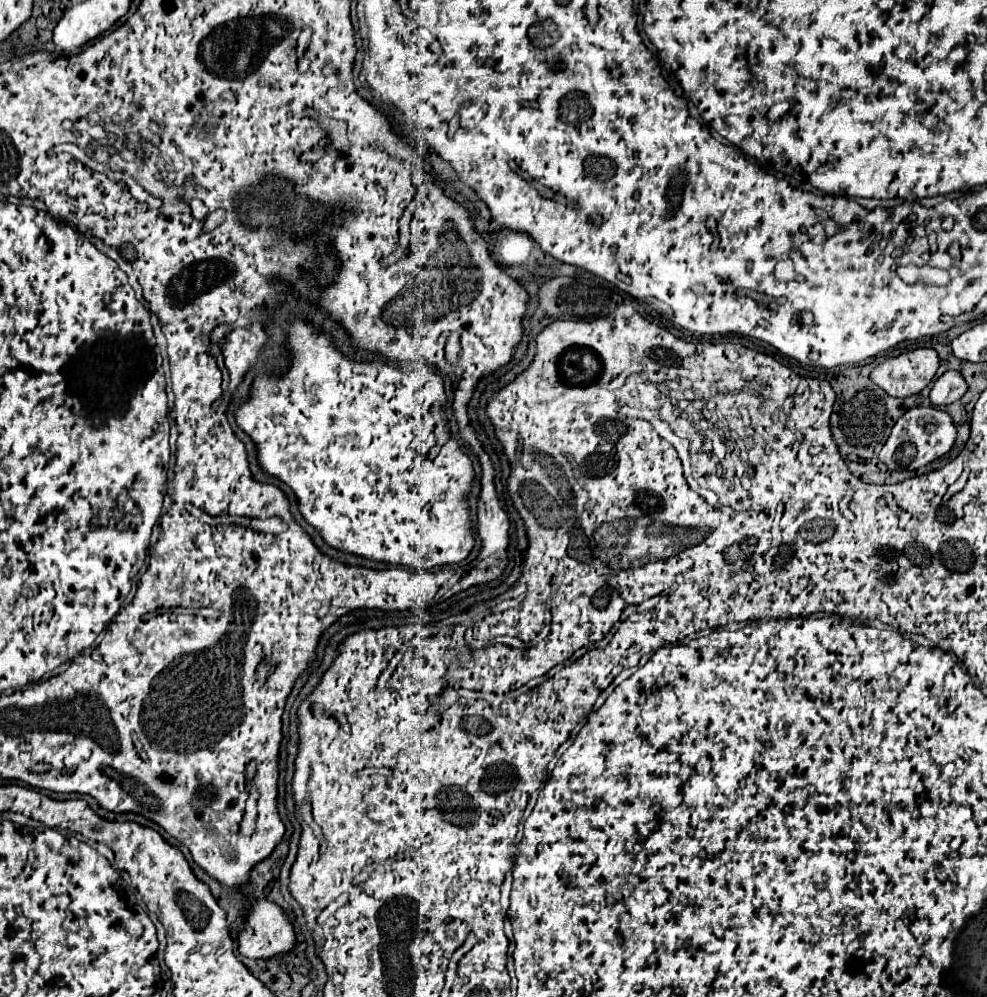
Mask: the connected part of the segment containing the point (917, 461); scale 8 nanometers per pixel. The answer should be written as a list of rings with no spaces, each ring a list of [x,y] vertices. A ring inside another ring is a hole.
[[[912,407],[896,421],[892,435],[880,451],[880,461],[892,471],[914,471],[946,455],[952,449],[956,435],[956,425],[946,411],[936,407]]]

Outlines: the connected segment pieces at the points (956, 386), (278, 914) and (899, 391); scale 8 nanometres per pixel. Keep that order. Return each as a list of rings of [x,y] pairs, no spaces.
[[[946,371],[934,381],[934,385],[930,389],[930,401],[936,407],[944,407],[944,405],[958,401],[964,393],[966,393],[966,381],[964,381],[962,373]]]
[[[256,899],[244,917],[244,925],[238,931],[236,943],[238,943],[238,953],[248,959],[272,959],[272,957],[282,957],[296,947],[296,933],[294,925],[290,923],[288,915],[280,905],[266,899]]]
[[[914,349],[914,351],[908,351],[904,355],[886,359],[884,363],[880,363],[874,368],[869,377],[873,383],[876,383],[880,389],[884,389],[888,395],[908,397],[908,395],[920,393],[934,379],[940,364],[941,360],[938,359],[938,353],[934,349]]]

